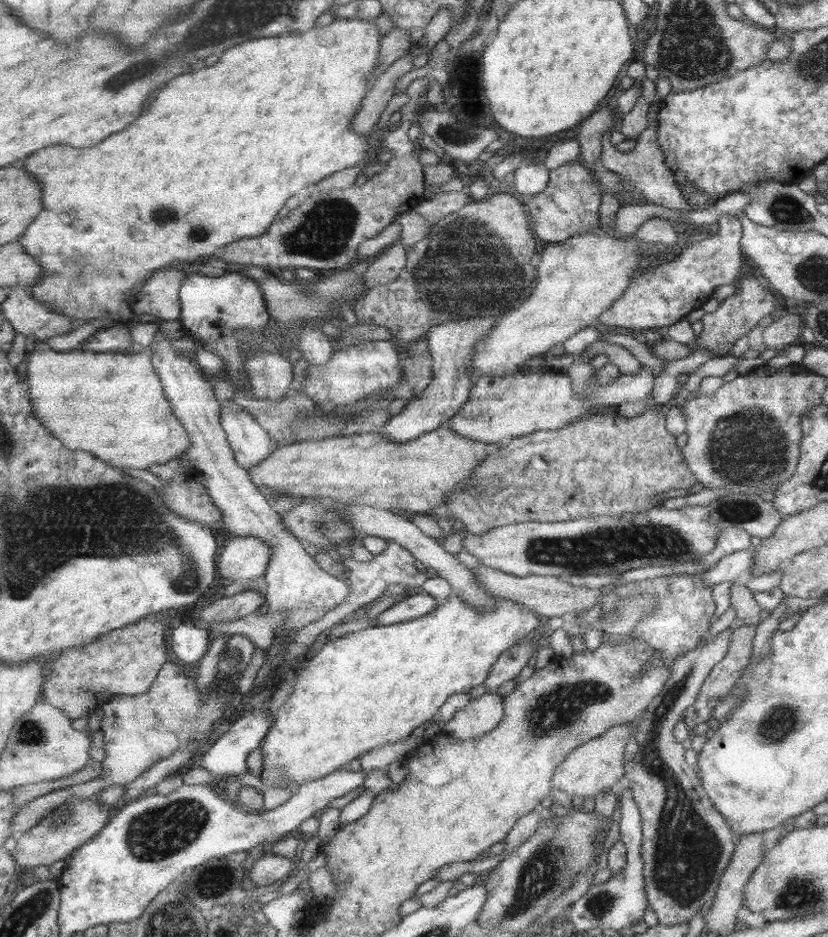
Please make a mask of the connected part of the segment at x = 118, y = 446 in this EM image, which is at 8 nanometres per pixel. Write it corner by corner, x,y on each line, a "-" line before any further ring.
38,342
32,350
26,366
28,392
32,398
34,416
64,442
70,450
86,450
92,452
104,462
116,468
150,468
154,464
166,464
178,456
182,456
190,448
190,437
180,419
172,413
172,407
164,394
162,383
151,364
151,357
139,353
105,353
84,350
58,352

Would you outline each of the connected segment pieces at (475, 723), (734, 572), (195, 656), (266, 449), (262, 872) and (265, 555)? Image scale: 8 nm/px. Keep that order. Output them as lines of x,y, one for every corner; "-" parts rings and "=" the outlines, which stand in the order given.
482,694
454,714
454,718
442,729
456,739
474,739
492,731
504,717
504,699
498,694
=
753,548
736,551
721,558
713,567
700,576
702,583
714,586
720,582
744,579
752,575
754,566
=
181,624
172,629
172,652
180,663
199,662
208,650
213,636
203,625
=
235,401
221,405
220,422
236,462
244,469
250,469
268,457
274,446
271,438
255,418
=
265,854
247,866
247,876
255,886
268,885
284,878
294,866
295,862
290,858
=
248,535
230,537
226,542
225,550
222,550
219,556
219,564
216,564
218,574
227,578
229,582
239,578
248,581
256,579
266,572
270,560
270,550
271,546
258,537

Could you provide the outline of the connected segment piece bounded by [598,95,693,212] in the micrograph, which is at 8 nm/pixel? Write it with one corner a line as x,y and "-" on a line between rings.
656,95
649,105
648,127
640,133
637,138
636,147
630,152
619,151
610,143
611,132
606,131
600,137
602,154
600,154
600,163
604,165
607,173
618,176
628,187
635,188
644,196
644,200
650,205
664,206
664,208
676,210
676,212
691,212
693,209
682,196
681,189
676,186
674,176
671,170
666,168
664,162
664,152
658,148
656,142
656,131
658,128
658,113
663,103
660,97

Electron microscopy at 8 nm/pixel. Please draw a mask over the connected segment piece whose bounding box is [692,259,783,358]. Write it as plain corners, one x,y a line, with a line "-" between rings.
748,259
745,273
738,280
742,284
742,288
732,296
726,297
716,311
705,313
700,319
702,332
697,335
698,338
692,344
695,351
705,350
706,352
711,352
713,357
716,358
717,354
721,354
721,350
732,349
734,343
743,335
746,335
756,326
766,324
783,311
780,310
780,308
783,308
780,298
770,288
762,288
753,272
754,267
751,264
751,259

